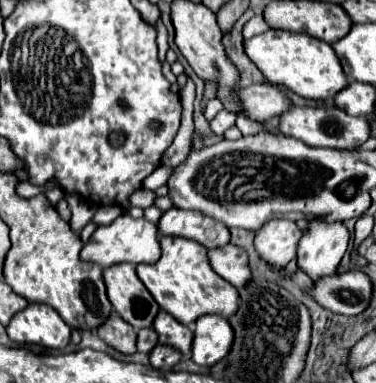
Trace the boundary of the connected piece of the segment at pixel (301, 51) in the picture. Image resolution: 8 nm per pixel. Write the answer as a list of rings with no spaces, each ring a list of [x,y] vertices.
[[[267,30],[259,36],[243,40],[243,50],[249,60],[263,72],[265,80],[285,86],[297,96],[313,100],[331,100],[347,84],[347,76],[331,44],[311,38],[309,34],[295,34],[285,30]]]

